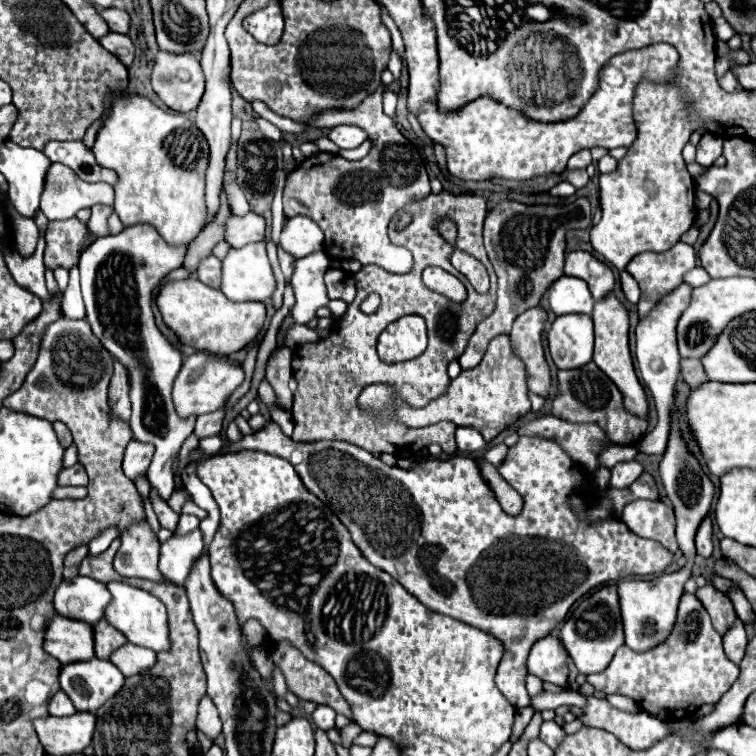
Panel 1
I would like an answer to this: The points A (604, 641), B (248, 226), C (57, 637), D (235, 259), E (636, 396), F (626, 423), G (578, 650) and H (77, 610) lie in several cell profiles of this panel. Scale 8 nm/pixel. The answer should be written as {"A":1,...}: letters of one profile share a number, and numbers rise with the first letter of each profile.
{"A":1,"B":2,"C":3,"D":4,"E":5,"F":6,"G":1,"H":7}

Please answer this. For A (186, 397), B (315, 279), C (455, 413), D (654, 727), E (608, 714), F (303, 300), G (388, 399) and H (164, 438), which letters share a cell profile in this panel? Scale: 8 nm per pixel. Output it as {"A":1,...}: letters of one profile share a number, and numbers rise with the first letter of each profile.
{"A":1,"B":2,"C":3,"D":4,"E":4,"F":2,"G":3,"H":5}

